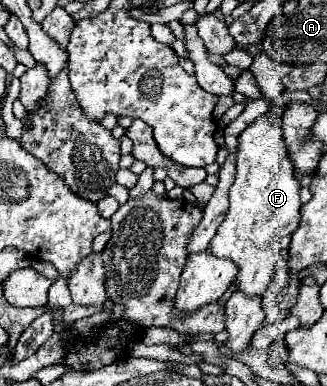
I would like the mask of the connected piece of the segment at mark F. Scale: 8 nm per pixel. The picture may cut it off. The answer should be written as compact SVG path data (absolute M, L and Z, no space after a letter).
M268 115L256 119L238 137L236 147L236 179L230 187L230 207L212 237L208 251L214 257L224 257L236 263L238 273L232 287L248 297L264 297L274 267L280 261L280 237L290 235L300 221L298 181L294 177L294 165L284 145L280 121L272 123Z

